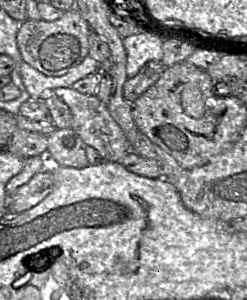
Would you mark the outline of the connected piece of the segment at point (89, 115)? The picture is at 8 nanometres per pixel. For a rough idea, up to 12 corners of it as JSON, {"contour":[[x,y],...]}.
{"contour":[[46,89],[70,109],[71,126],[104,161],[119,162],[130,143],[96,95]]}

